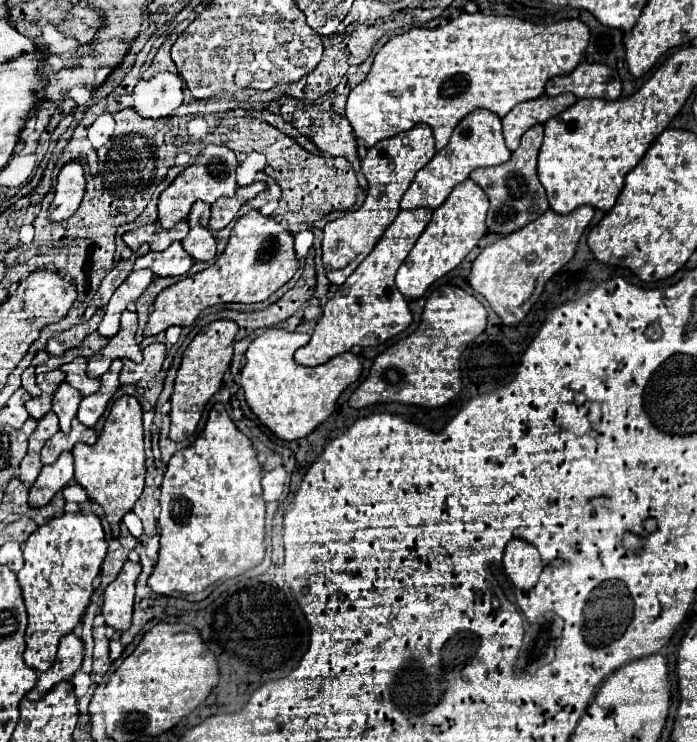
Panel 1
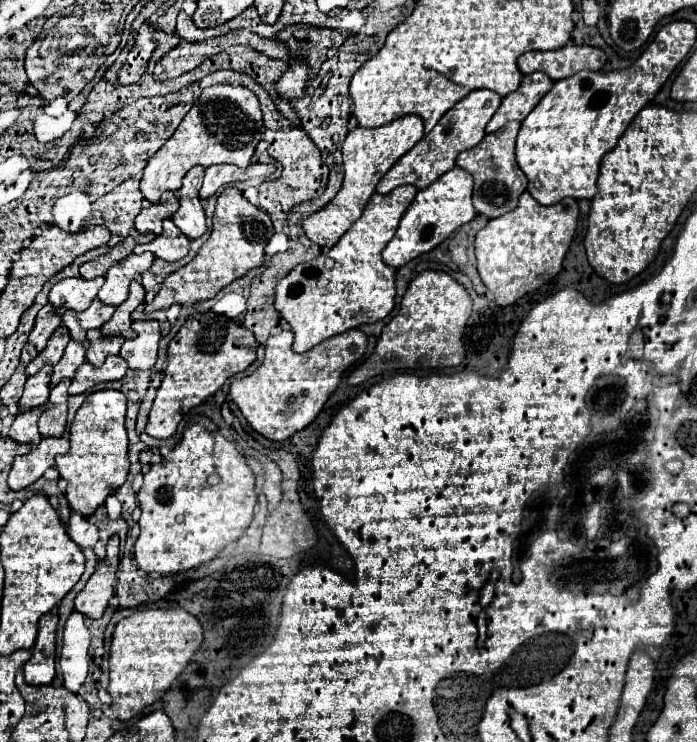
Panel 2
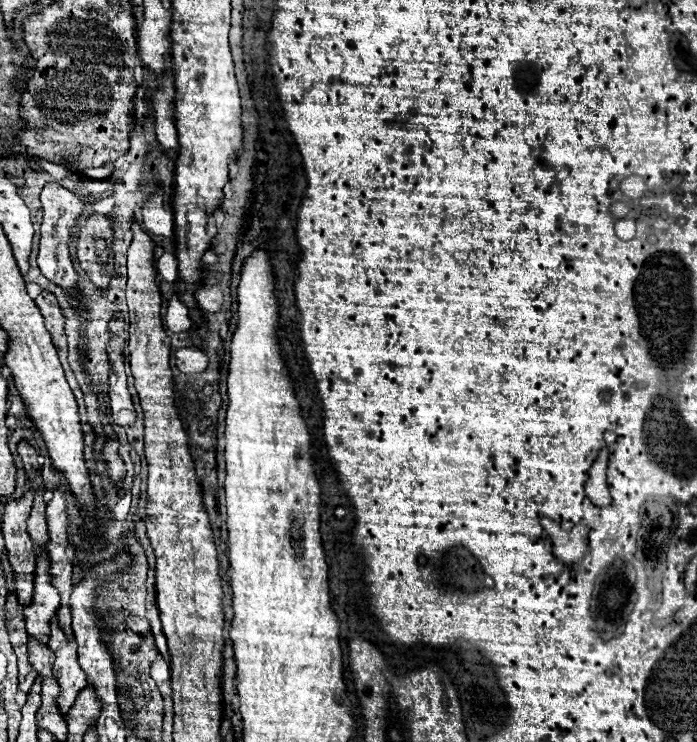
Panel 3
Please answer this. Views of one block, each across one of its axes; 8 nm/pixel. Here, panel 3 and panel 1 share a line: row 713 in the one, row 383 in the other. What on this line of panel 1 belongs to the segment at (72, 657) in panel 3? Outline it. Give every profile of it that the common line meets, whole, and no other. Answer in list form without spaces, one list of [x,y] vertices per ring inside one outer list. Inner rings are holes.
[[[62,382],[52,398],[52,410],[60,418],[60,430],[66,434],[70,432],[70,422],[78,412],[80,400],[82,400],[80,392],[76,392],[76,388],[72,388],[68,382]]]

